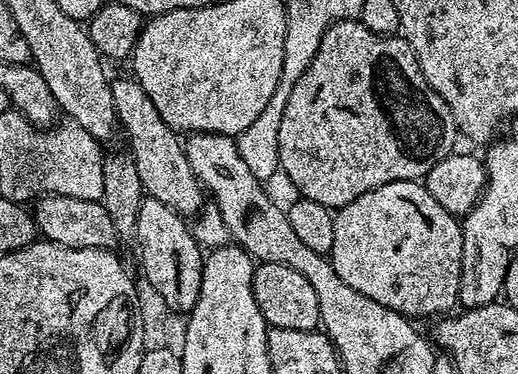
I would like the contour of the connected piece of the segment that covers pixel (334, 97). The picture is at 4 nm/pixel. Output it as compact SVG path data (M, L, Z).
M353 18L330 25L318 46L318 54L314 54L314 62L310 62L306 74L302 74L302 78L294 82L294 90L290 90L286 110L282 110L282 126L278 126L278 158L280 172L288 175L289 182L300 191L297 193L303 199L313 200L327 208L339 210L354 202L354 198L378 186L386 186L390 182L399 180L423 181L428 171L438 162L442 162L442 158L453 155L457 147L456 140L458 141L458 129L454 122L454 114L450 114L450 106L446 106L446 102L434 91L430 82L426 82L426 74L422 74L422 66L418 66L418 58L403 35L374 34L374 30L360 23L359 19Z

